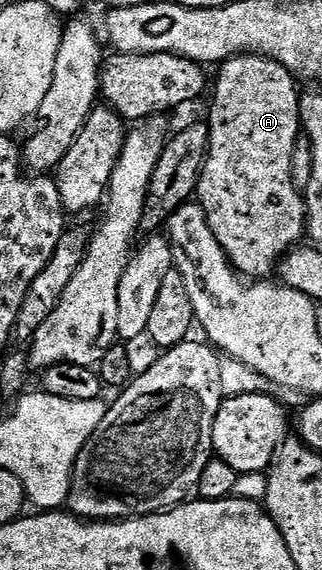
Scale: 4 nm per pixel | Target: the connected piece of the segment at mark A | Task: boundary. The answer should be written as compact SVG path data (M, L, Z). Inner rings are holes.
M231 57L221 62L216 73L213 106L207 120L207 152L197 179L195 201L205 213L206 223L229 264L246 278L265 279L276 270L278 261L300 242L297 240L306 236L302 194L291 181L292 157L301 124L299 89L293 86L293 75L268 57Z

